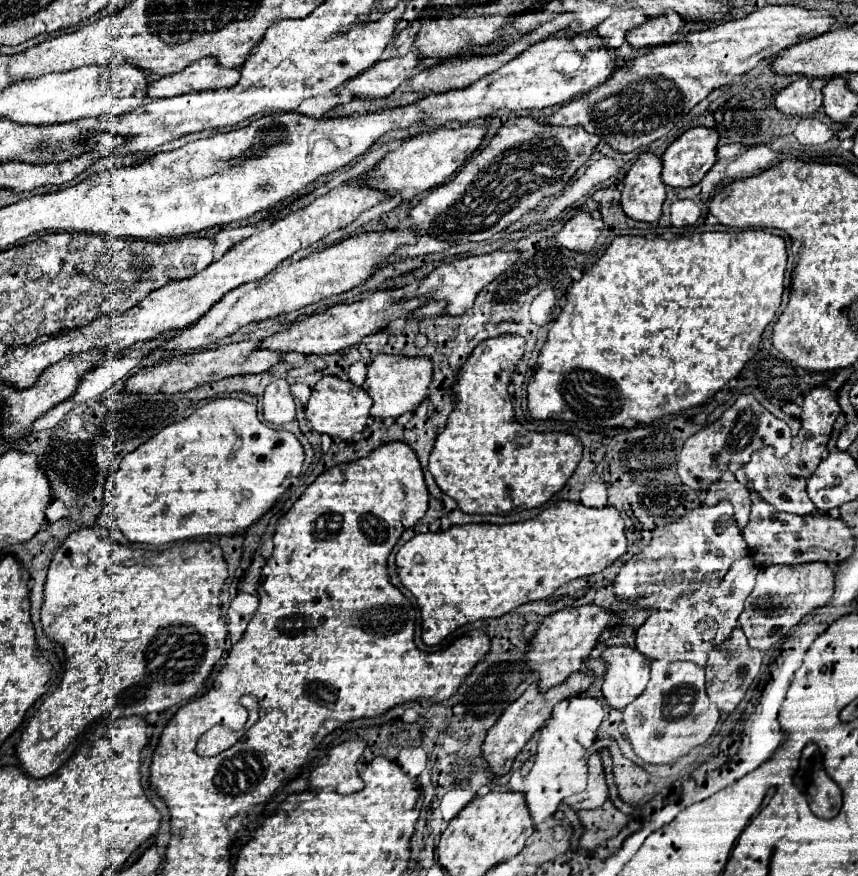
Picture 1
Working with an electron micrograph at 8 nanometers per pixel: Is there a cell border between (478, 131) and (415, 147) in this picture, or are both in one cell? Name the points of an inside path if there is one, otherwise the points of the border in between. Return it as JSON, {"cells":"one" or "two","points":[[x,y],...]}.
{"cells":"one","points":[[470,131]]}

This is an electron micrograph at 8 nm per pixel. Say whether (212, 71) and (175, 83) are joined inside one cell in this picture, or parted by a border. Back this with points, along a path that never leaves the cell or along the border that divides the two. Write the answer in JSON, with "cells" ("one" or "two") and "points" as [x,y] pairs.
{"cells":"one","points":[[196,79]]}

